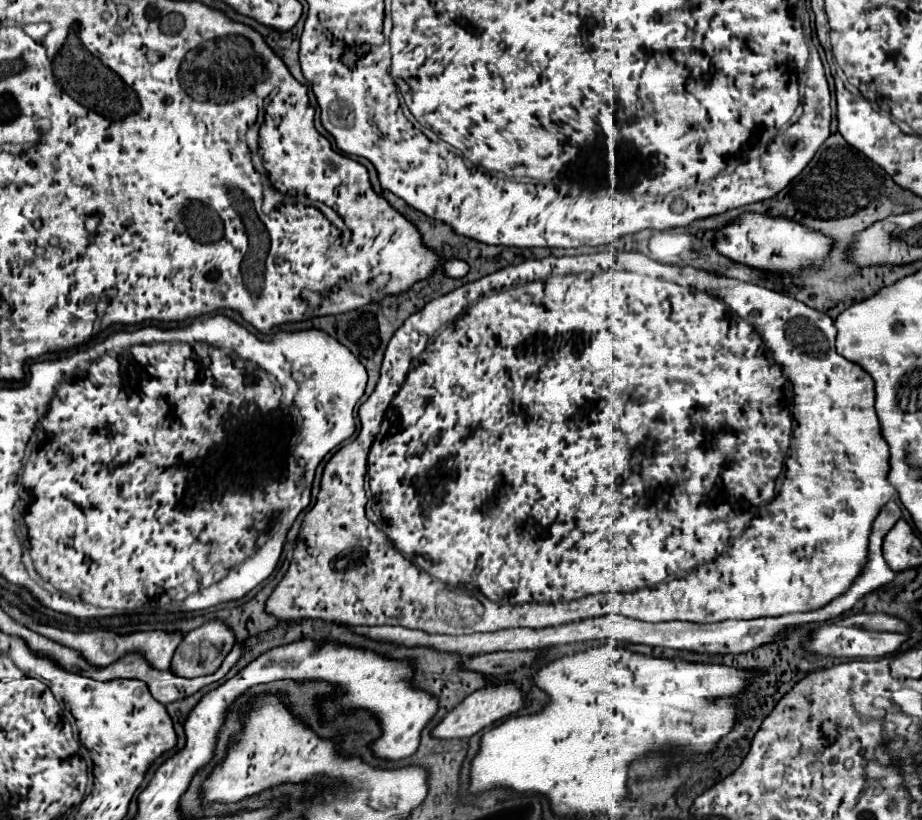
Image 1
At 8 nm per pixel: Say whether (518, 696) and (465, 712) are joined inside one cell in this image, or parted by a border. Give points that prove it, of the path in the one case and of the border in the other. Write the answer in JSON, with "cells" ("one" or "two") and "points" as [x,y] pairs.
{"cells":"one","points":[[491,701]]}

